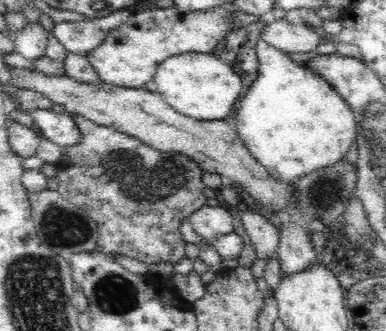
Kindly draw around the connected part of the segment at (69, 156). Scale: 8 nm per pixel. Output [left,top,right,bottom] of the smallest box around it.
[55,115,207,264]

